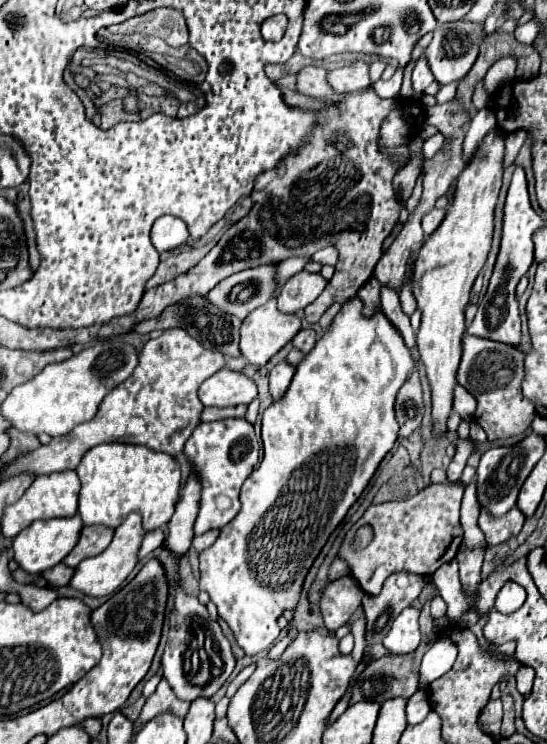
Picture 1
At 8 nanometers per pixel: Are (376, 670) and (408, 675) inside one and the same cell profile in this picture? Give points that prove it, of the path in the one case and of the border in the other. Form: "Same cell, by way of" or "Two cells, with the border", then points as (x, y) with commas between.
Same cell, by way of (392, 670)

